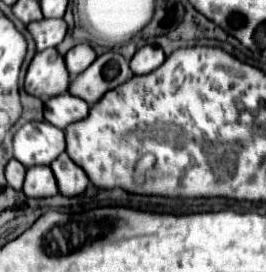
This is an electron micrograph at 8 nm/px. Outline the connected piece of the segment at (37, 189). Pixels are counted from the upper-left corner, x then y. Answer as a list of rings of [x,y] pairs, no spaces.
[[[34,165],[26,171],[22,191],[28,197],[52,197],[58,193],[54,173],[48,165]]]

